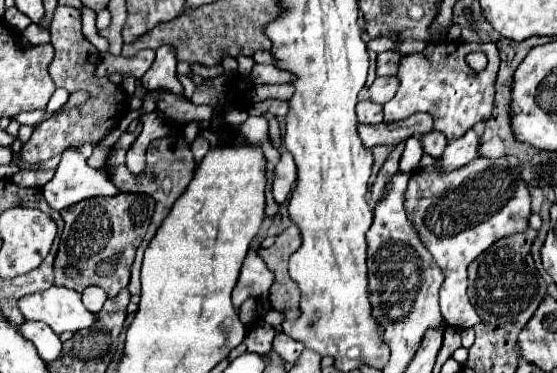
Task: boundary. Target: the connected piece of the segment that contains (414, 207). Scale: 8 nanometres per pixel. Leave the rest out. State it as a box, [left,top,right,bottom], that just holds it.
[405,157,531,327]

